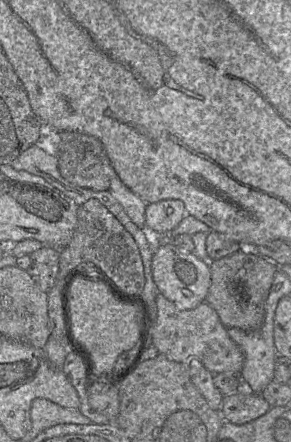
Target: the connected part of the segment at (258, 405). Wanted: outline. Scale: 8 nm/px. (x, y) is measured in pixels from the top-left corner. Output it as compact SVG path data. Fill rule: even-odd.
M243 388L223 397L220 413L225 421L243 425L266 414L270 408L260 394Z

